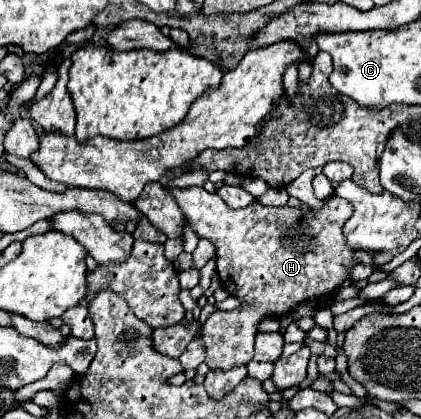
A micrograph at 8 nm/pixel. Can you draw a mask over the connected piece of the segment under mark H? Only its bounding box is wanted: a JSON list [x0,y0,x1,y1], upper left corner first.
[167,187,355,369]

